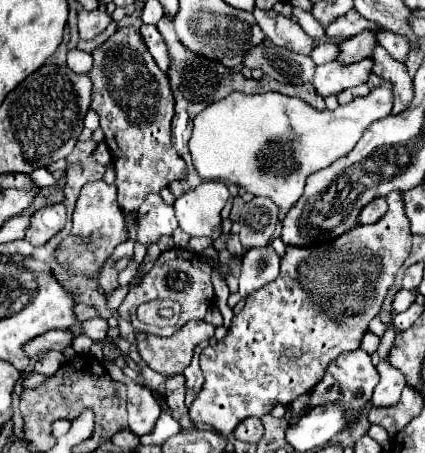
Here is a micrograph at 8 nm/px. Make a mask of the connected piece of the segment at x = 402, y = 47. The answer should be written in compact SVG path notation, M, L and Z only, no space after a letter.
M381 30L377 32L377 40L379 44L399 62L405 62L407 56L409 56L409 42L405 36L401 34L393 34L393 32L387 32L387 30Z

